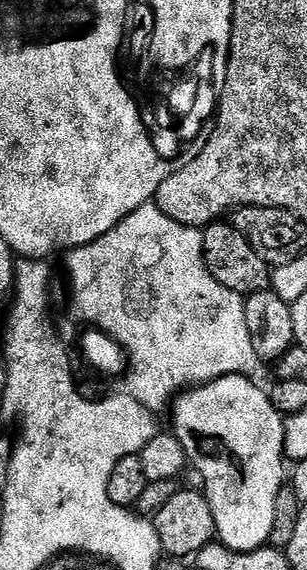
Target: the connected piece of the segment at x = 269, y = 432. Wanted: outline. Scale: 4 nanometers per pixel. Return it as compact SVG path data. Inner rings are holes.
M231 374L215 378L202 386L183 391L170 407L171 433L182 444L184 457L200 473L204 481L202 493L208 499L210 512L214 512L216 538L231 550L250 552L267 547L271 528L276 518L276 504L280 489L286 486L286 457L284 454L284 419L272 406L267 389L252 383L251 377Z

